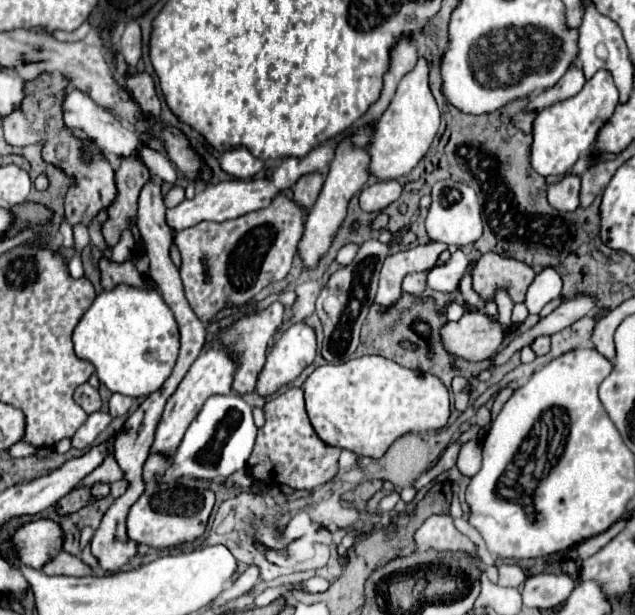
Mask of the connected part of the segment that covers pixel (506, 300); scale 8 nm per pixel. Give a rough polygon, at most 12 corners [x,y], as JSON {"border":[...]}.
{"border":[[505,289],[496,291],[499,322],[505,334],[512,326],[514,303]]}

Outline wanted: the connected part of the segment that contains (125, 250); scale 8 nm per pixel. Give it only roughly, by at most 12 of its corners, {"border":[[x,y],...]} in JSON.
{"border":[[130,228],[122,230],[112,248],[112,260],[124,262],[132,256],[136,240]]}

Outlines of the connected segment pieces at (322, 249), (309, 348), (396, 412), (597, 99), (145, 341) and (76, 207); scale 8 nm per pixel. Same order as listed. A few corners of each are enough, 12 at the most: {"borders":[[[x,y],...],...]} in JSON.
{"borders":[[[342,138],[306,216],[298,252],[312,268],[330,248],[370,156]],[[292,324],[266,356],[256,392],[274,394],[316,356],[316,332]],[[382,356],[318,366],[304,382],[328,446],[380,458],[446,426],[430,372]],[[606,70],[534,118],[530,166],[564,174],[618,104]],[[118,284],[78,320],[76,356],[110,392],[156,392],[178,326],[156,288]],[[64,122],[42,160],[76,182],[66,220],[90,220],[116,198],[106,156]]]}

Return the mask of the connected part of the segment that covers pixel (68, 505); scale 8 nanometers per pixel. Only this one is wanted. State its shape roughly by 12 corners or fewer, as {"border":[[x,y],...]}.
{"border":[[74,488],[54,504],[66,516],[90,502],[90,488]]}

